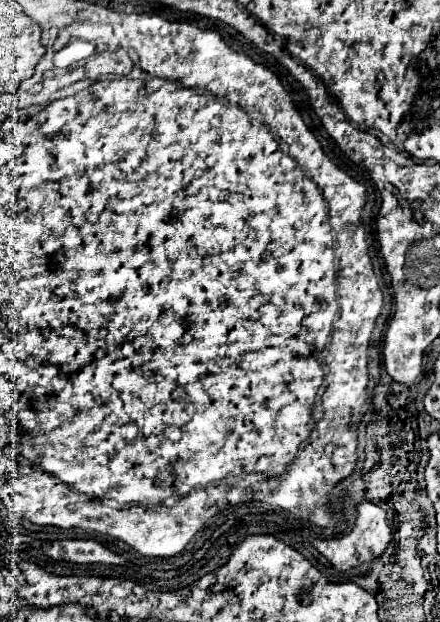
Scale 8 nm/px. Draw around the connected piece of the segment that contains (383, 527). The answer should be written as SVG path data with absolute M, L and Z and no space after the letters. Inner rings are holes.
M361 501L355 509L357 509L357 517L355 517L355 525L353 525L351 533L337 537L337 539L317 540L313 545L321 555L325 555L329 559L329 563L337 571L347 571L351 567L357 567L361 563L375 559L377 555L383 553L383 549L391 541L391 527L387 523L385 511L379 505L375 505L371 501Z

